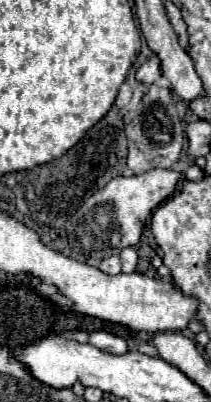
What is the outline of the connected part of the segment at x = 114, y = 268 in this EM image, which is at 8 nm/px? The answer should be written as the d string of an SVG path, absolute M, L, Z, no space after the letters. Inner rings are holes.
M119 256L105 258L105 260L99 264L99 270L105 272L105 274L119 274L119 272L121 272L121 260L119 260Z

